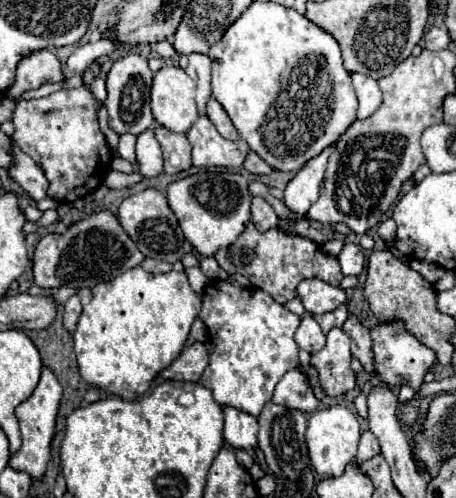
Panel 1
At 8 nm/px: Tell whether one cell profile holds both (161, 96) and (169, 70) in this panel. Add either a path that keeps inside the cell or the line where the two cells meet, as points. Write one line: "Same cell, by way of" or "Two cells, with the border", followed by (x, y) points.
Same cell, by way of (161, 83)

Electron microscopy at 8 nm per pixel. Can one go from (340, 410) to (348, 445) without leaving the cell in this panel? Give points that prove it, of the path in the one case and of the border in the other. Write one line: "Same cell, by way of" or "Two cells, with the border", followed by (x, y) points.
Same cell, by way of (329, 428)

